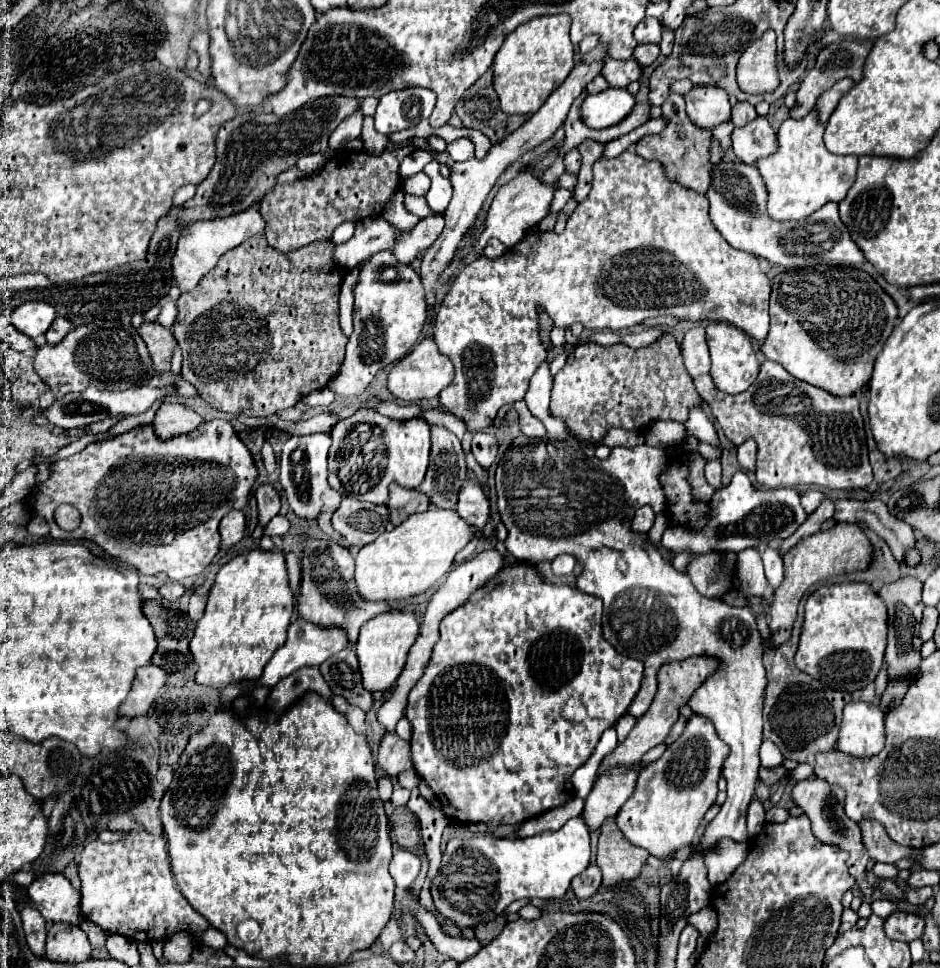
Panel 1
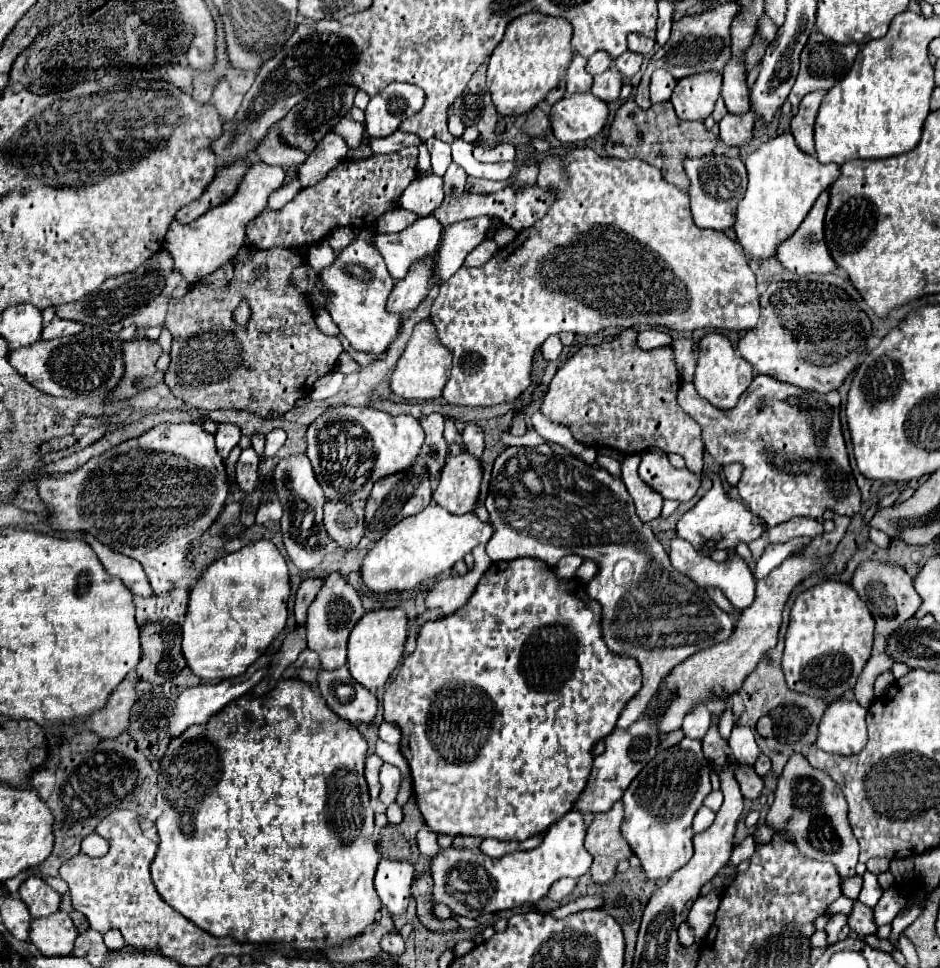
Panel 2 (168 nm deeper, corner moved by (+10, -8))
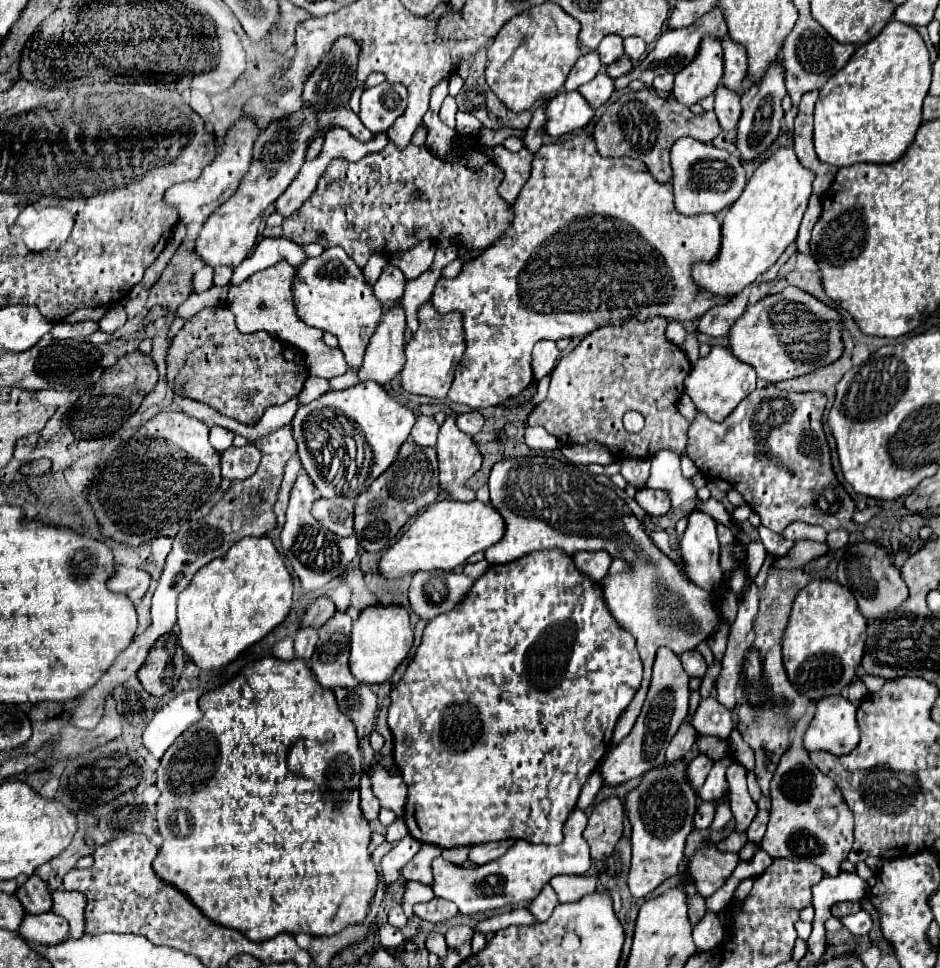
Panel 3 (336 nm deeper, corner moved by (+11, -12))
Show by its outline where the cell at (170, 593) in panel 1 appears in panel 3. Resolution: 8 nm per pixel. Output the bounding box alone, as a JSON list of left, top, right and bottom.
[108,566,150,600]

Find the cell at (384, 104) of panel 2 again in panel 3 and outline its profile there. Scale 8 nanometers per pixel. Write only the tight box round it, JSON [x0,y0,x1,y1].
[358,80,408,134]

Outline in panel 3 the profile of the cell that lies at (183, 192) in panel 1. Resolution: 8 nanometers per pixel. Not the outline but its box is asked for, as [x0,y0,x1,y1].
[196,104,372,268]

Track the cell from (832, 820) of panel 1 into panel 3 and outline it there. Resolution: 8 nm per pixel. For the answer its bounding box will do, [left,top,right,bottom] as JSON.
[760,732,854,876]

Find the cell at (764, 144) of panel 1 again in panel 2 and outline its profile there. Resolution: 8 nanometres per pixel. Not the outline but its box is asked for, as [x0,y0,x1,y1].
[719,114,755,146]

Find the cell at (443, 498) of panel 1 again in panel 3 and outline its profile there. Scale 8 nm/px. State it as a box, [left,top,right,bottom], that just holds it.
[412,416,438,446]

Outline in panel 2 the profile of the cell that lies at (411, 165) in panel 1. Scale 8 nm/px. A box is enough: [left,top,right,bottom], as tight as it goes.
[425,138,451,176]

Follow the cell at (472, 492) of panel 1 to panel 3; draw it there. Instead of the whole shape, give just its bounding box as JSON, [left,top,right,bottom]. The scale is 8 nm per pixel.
[438,416,482,500]

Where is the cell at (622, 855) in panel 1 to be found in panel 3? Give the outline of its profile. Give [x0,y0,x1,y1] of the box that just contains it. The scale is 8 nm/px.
[584,796,622,860]

